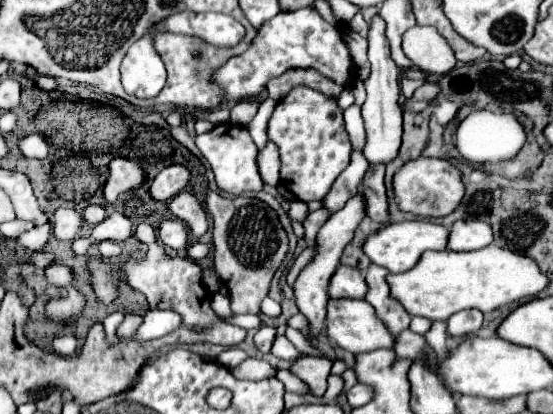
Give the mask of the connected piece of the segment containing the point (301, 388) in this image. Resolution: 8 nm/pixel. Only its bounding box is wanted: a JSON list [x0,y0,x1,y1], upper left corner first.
[275,369,309,393]

